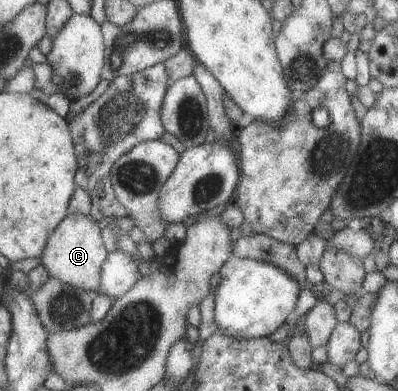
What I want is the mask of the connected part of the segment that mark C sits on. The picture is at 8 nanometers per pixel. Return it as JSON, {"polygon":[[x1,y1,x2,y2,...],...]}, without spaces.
{"polygon":[[70,213,49,238,45,253,40,258,40,264,46,268,50,277,57,278,64,284,98,294,101,290,102,269,108,257,109,252,104,246,102,229,100,230,98,221,91,215]]}

